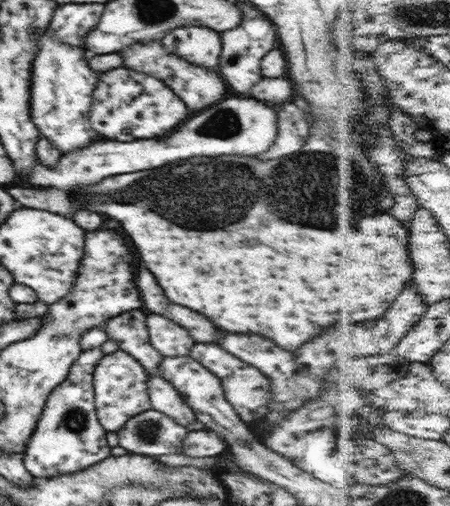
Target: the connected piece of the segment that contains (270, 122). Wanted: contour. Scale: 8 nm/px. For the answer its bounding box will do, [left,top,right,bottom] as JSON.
[28,94,278,189]

